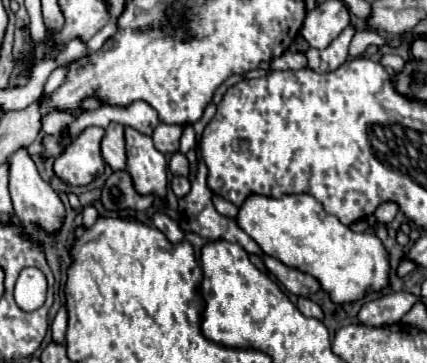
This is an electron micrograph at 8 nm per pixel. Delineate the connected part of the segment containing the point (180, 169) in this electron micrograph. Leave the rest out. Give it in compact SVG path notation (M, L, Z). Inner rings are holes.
M175 152L169 160L169 170L173 176L187 176L189 174L189 160L185 158L185 154Z

